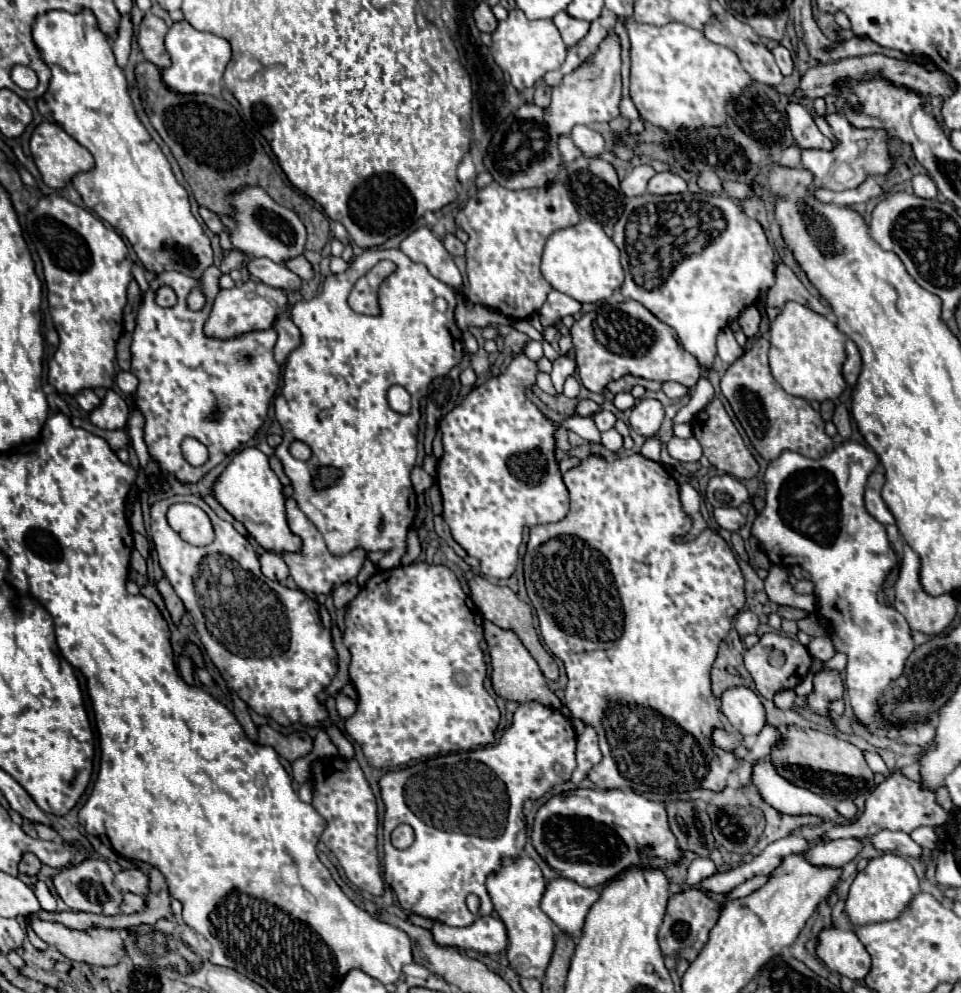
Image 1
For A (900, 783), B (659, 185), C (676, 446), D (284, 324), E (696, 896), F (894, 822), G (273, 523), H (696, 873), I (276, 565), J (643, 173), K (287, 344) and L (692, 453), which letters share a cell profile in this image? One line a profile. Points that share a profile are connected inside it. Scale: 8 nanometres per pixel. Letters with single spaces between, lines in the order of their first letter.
A F
B
C L
D K
E
G
H
I
J

